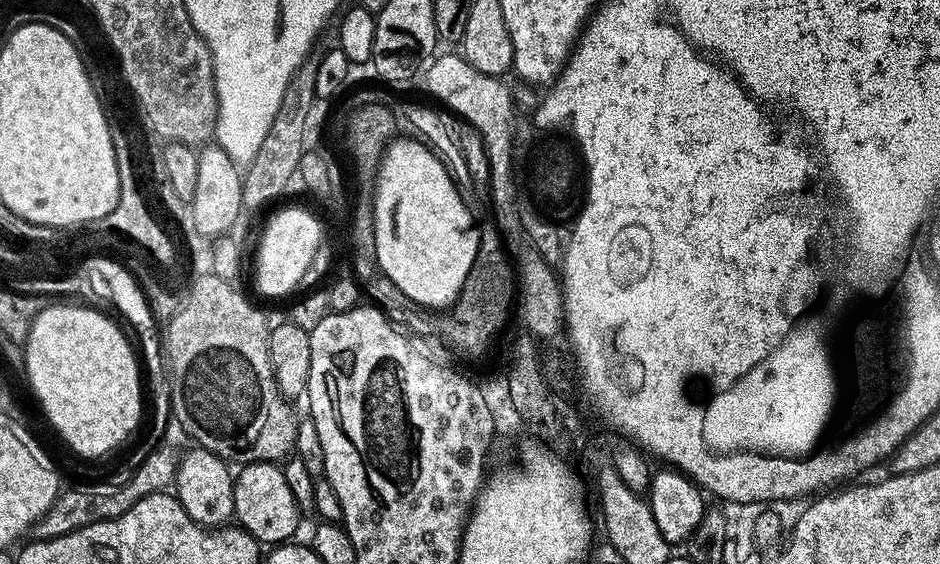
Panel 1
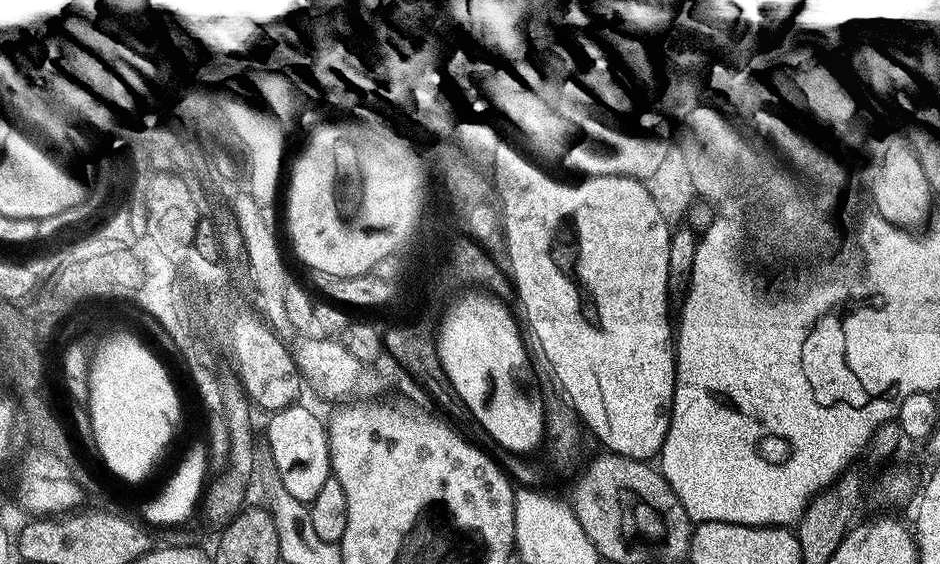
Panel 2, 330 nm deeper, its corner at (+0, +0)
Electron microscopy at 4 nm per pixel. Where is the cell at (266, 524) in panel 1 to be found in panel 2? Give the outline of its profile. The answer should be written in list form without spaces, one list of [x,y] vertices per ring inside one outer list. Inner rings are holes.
[[[293,406],[271,413],[268,420],[268,448],[272,451],[271,467],[294,498],[310,502],[323,484],[330,479],[332,459],[328,449],[328,430],[323,419],[319,420],[308,408]]]

